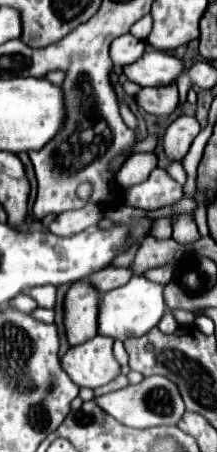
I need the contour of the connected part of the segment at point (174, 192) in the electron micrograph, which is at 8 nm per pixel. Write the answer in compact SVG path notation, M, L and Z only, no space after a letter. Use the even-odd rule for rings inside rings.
M155 168L145 182L135 184L123 192L123 202L133 208L157 210L161 206L177 202L181 196L181 184L177 184L165 170Z

